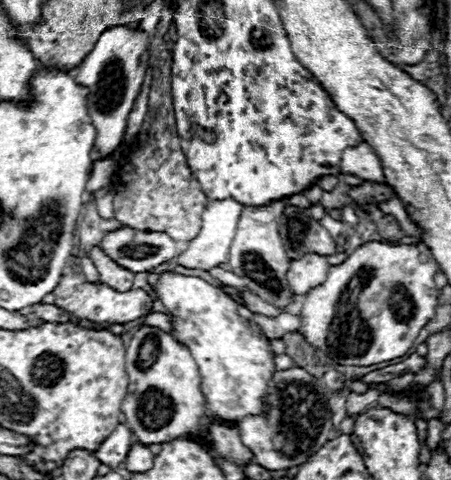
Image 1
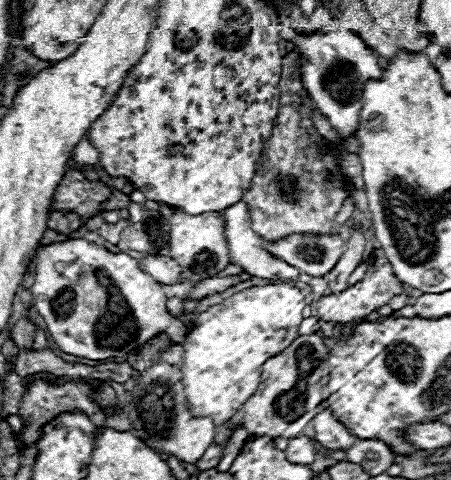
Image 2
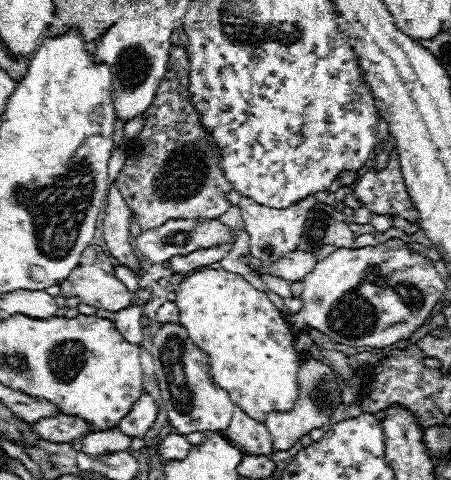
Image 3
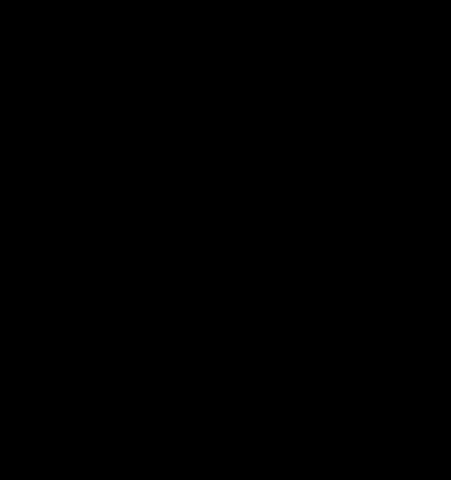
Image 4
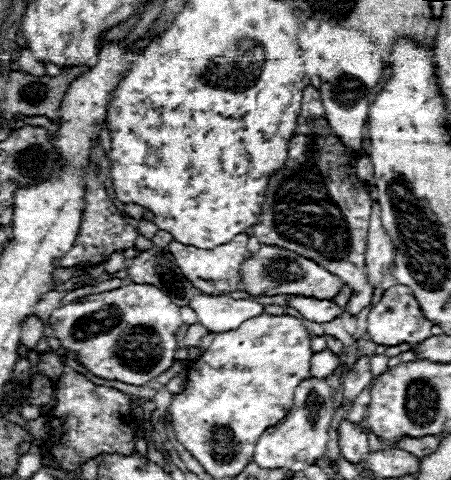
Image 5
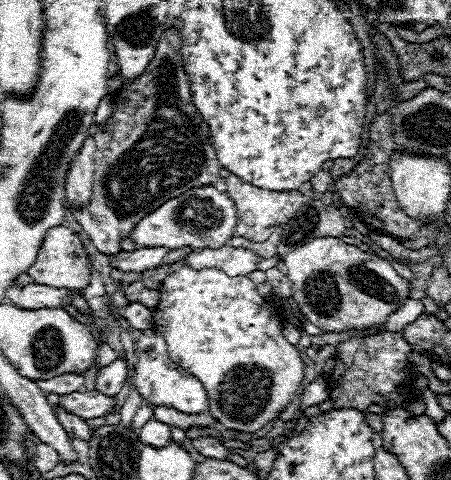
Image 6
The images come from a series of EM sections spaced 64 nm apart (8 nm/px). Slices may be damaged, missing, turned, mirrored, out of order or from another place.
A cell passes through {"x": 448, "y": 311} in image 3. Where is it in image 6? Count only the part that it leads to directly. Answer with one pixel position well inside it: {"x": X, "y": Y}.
{"x": 441, "y": 286}

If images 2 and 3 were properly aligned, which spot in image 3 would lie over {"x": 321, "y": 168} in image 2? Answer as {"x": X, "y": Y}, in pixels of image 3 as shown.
{"x": 147, "y": 161}

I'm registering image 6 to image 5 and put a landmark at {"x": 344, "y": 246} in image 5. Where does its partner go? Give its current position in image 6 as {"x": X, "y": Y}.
{"x": 122, "y": 189}

